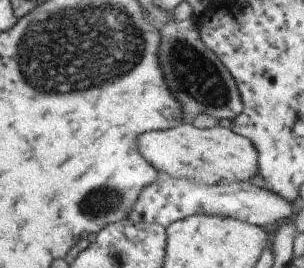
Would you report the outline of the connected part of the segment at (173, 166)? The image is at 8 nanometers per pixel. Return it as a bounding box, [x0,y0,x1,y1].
[137,123,258,185]

